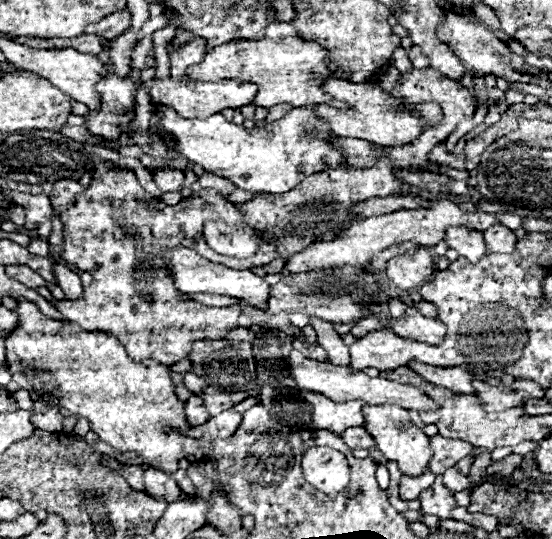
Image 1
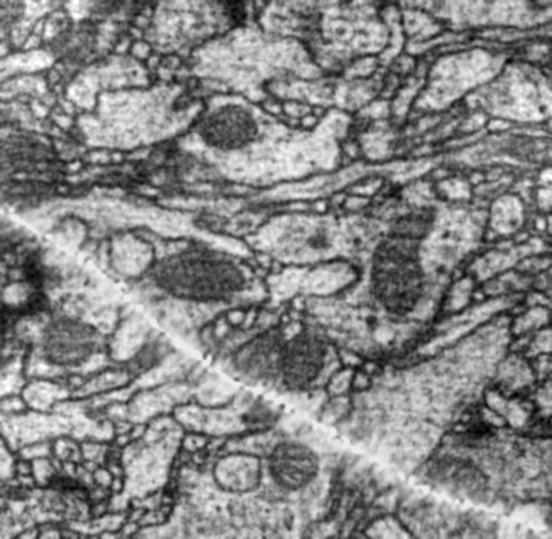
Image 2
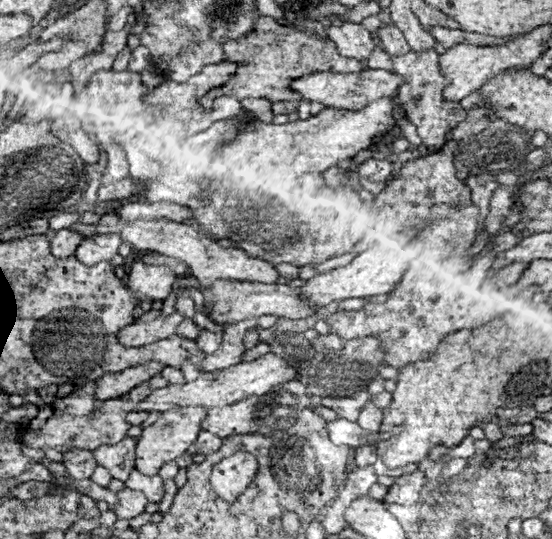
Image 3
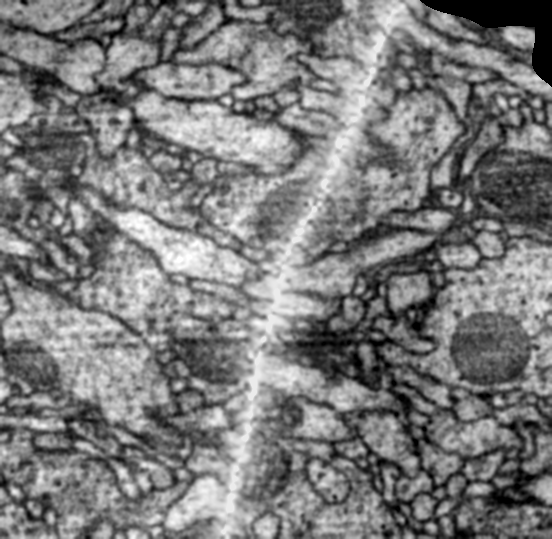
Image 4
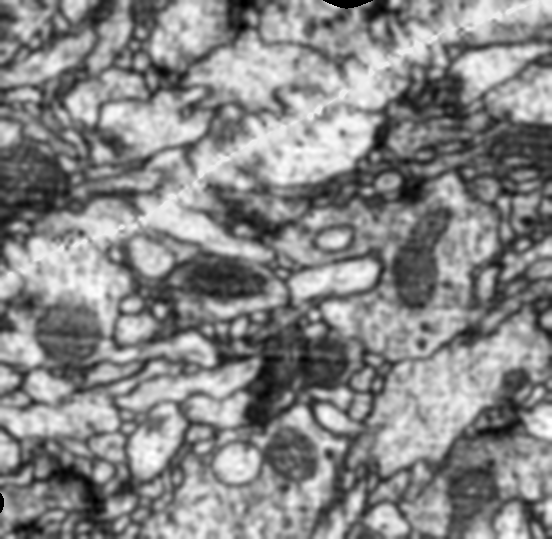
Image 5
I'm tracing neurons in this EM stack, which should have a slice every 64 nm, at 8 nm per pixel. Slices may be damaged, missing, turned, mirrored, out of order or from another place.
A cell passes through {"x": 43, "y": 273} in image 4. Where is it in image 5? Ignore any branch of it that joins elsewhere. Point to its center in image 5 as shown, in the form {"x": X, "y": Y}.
{"x": 548, "y": 269}

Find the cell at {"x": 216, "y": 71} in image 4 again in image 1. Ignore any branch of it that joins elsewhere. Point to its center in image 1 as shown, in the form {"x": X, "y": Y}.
{"x": 193, "y": 100}

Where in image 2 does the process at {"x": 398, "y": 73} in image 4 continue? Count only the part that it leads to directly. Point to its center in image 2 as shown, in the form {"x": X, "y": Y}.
{"x": 140, "y": 49}

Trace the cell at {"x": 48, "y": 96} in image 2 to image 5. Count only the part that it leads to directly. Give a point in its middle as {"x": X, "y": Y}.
{"x": 33, "y": 94}

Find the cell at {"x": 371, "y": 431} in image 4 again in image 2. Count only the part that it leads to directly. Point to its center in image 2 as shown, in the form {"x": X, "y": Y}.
{"x": 146, "y": 463}

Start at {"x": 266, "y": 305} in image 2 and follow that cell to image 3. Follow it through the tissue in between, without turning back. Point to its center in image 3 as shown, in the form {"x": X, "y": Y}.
{"x": 377, "y": 272}

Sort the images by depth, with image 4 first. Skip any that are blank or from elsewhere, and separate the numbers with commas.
4, 3, 1, 5, 2

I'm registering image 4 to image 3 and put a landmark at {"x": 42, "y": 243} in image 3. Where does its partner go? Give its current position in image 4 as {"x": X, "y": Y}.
{"x": 516, "y": 249}

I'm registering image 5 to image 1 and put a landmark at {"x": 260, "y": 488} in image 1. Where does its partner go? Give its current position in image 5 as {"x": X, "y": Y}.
{"x": 300, "y": 484}

